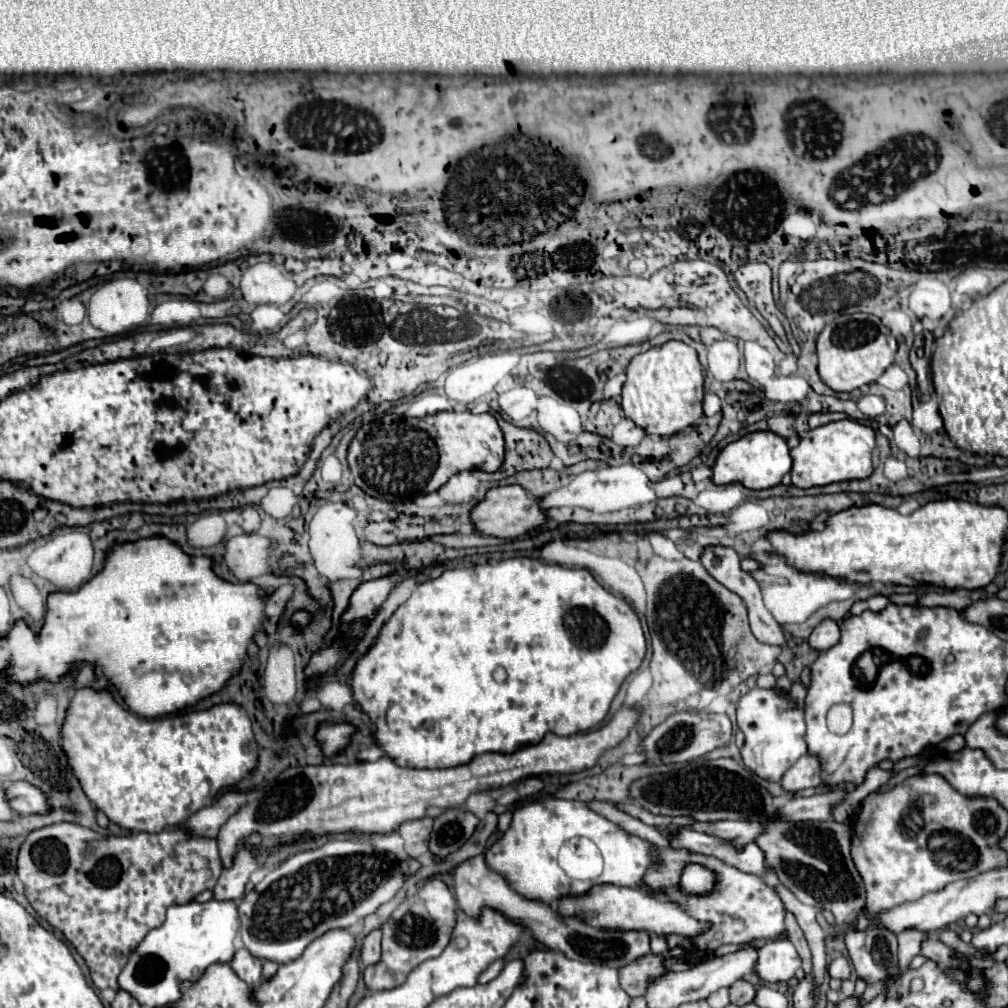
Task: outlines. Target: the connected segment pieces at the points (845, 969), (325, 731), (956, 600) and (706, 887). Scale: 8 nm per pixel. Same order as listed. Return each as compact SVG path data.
M836 958L836 960L828 966L828 974L830 974L830 978L846 980L846 978L850 978L852 968L850 968L850 964L848 964L846 958Z
M322 724L316 738L322 742L326 756L332 756L348 744L352 732L354 732L354 726L350 724Z
M932 592L918 600L918 604L924 604L924 606L946 606L946 608L956 608L956 610L964 610L972 602L974 600L970 596L960 594L960 592L944 592L944 594Z
M688 862L680 876L680 890L688 896L704 896L714 892L714 886L718 884L718 874L698 862Z

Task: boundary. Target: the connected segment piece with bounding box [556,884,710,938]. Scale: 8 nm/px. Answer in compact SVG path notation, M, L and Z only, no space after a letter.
M600 884L600 888L592 888L588 896L580 896L580 900L560 900L556 904L560 916L578 916L582 922L592 928L608 928L608 930L648 930L654 934L680 934L684 938L696 938L710 930L710 922L700 922L692 918L684 908L676 902L670 902L662 896L650 896L636 888L616 888L612 884Z

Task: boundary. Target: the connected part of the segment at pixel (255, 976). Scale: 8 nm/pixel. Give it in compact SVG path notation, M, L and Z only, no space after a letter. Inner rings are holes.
M246 948L234 954L230 966L236 972L236 976L244 980L248 986L256 986L262 980L262 960L252 956Z

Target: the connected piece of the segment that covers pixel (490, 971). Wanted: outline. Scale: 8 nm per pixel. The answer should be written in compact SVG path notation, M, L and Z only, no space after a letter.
M496 960L496 964L490 964L482 974L480 974L480 984L486 984L486 982L490 982L490 980L494 980L500 972L502 972L502 968L506 966L506 962L504 960Z

